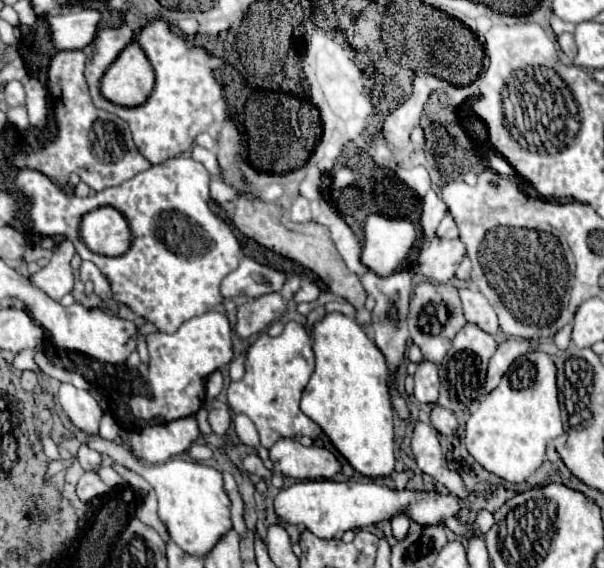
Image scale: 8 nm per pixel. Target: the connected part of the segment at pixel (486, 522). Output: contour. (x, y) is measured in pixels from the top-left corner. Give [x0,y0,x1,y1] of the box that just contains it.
[475,510,495,534]

